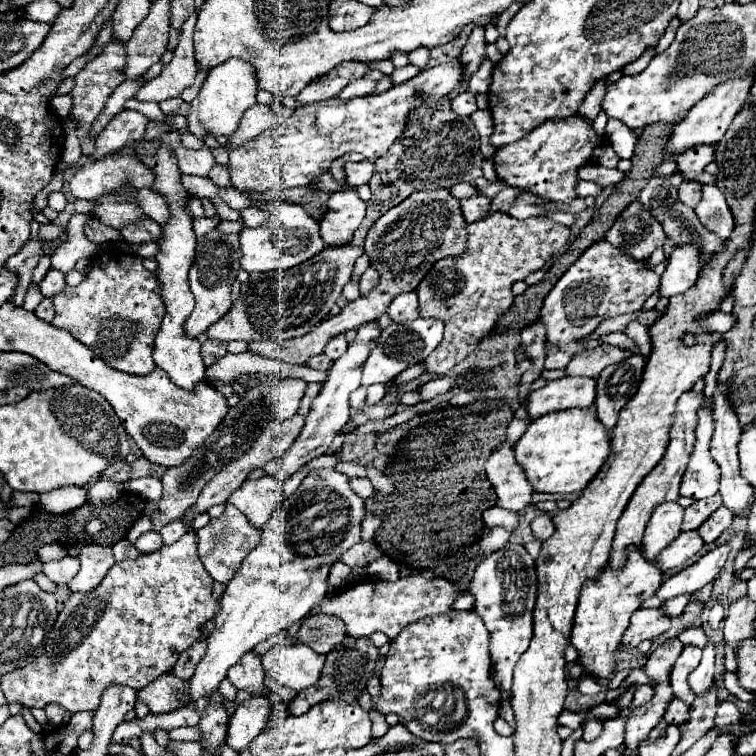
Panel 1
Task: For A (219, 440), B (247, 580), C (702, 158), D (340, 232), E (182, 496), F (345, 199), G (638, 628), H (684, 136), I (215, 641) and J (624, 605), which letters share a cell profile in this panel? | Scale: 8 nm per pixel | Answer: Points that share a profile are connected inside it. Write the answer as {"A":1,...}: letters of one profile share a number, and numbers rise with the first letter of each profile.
{"A":1,"B":2,"C":3,"D":4,"E":1,"F":4,"G":5,"H":6,"I":2,"J":7}

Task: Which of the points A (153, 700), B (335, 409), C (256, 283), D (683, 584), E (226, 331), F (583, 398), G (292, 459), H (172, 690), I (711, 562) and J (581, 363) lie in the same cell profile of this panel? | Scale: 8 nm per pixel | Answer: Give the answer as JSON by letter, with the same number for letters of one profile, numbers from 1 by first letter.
{"A":1,"B":2,"C":3,"D":4,"E":3,"F":5,"G":2,"H":1,"I":4,"J":6}

